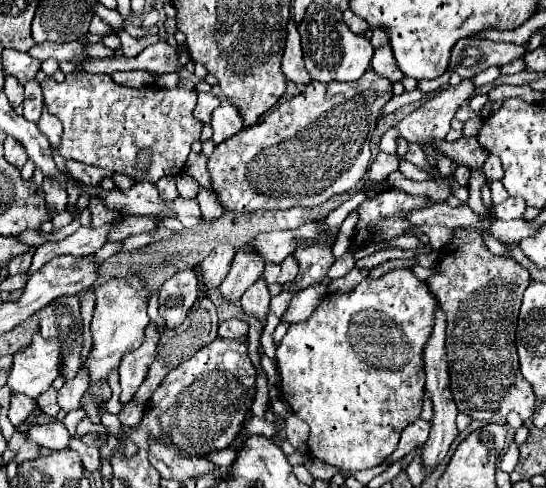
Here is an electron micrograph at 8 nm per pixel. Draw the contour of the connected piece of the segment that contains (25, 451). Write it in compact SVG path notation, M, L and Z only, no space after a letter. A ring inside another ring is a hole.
M26 439L21 447L18 448L17 454L16 454L16 461L17 461L17 467L27 460L36 459L38 457L38 452L40 449L40 446L37 445L35 442L30 441L29 439Z

